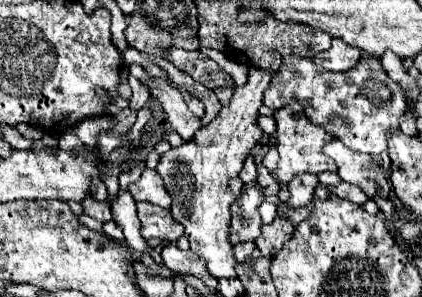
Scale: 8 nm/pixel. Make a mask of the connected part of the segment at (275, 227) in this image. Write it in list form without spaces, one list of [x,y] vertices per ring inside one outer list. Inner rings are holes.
[[[275,218],[273,224],[263,226],[261,230],[263,232],[255,240],[255,244],[257,244],[257,248],[261,250],[261,254],[265,258],[273,258],[293,234],[293,226],[287,220],[279,220],[279,218]]]

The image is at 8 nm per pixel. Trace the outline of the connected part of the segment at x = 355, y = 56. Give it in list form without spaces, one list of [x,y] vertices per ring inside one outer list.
[[[333,38],[333,46],[325,52],[319,52],[313,62],[321,64],[321,68],[325,70],[333,70],[333,72],[345,72],[349,68],[353,68],[357,64],[357,60],[361,58],[361,50],[353,48],[349,44],[345,44],[343,40]]]

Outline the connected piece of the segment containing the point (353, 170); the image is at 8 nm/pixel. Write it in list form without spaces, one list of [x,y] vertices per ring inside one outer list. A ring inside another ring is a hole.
[[[329,142],[325,146],[325,154],[335,160],[341,180],[359,186],[371,200],[375,200],[377,196],[389,198],[389,182],[373,156],[353,152],[343,142]]]

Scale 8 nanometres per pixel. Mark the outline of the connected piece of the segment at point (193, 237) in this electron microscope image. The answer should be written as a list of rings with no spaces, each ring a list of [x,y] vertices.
[[[263,68],[249,70],[247,84],[235,88],[229,106],[221,108],[217,118],[203,126],[191,142],[163,154],[157,166],[157,172],[165,180],[165,188],[173,196],[173,218],[185,226],[191,250],[207,262],[207,270],[215,278],[237,278],[237,260],[233,256],[233,246],[229,244],[229,206],[235,200],[235,194],[227,190],[227,182],[241,172],[251,146],[263,136],[255,120],[263,104],[263,92],[269,88],[269,80],[273,80],[275,74],[275,70]]]

